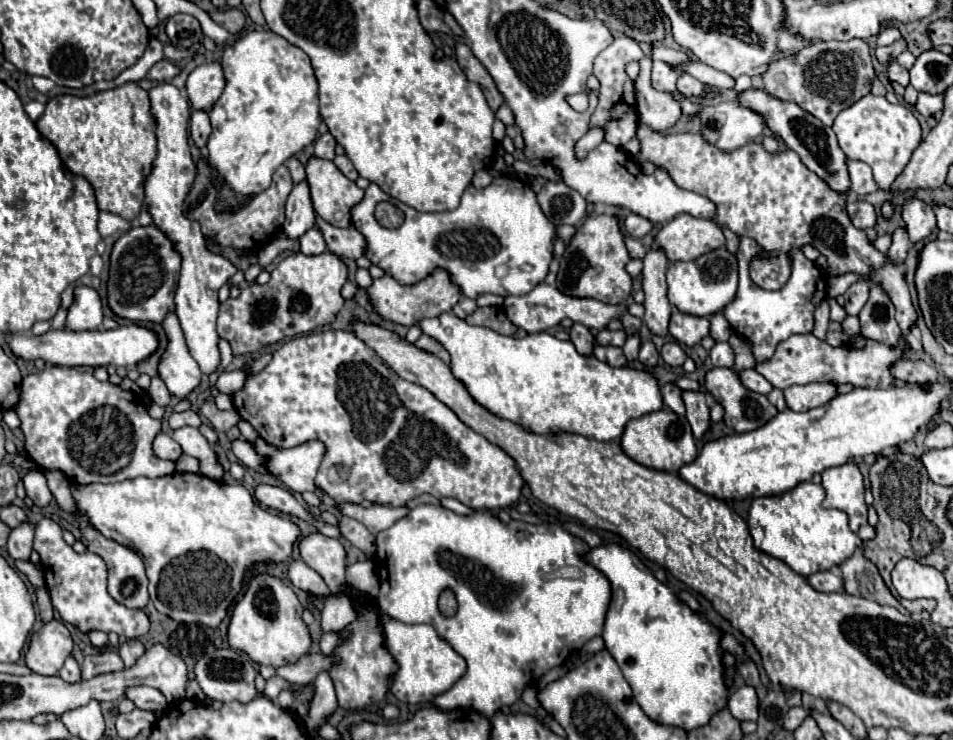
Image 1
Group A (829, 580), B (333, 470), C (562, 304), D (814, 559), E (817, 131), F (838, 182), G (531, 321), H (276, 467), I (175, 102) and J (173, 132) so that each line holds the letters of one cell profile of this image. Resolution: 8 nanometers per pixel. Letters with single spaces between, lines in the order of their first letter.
A
B
C G
D
E F
H
I J

